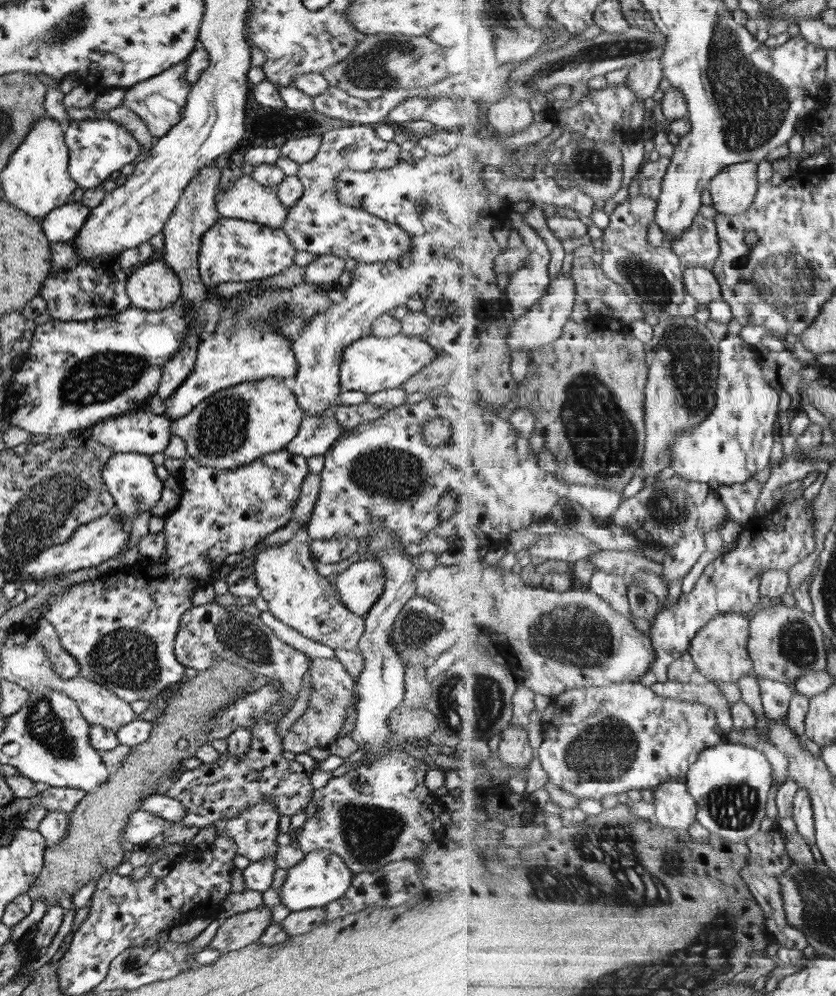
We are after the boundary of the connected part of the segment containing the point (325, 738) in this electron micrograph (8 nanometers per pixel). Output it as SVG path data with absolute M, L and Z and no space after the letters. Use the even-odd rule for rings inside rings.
M313 658L309 660L309 704L302 716L299 717L280 739L283 751L295 754L307 753L308 750L323 747L326 748L337 734L341 732L341 726L345 722L347 710L357 704L355 694L355 682L352 676L342 667L336 659Z

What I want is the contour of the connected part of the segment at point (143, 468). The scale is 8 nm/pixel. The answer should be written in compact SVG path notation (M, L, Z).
M111 453L100 470L101 480L114 500L114 506L110 510L120 518L124 530L130 530L133 516L140 512L150 512L160 498L162 482L157 479L155 465L149 458L150 455L145 454Z

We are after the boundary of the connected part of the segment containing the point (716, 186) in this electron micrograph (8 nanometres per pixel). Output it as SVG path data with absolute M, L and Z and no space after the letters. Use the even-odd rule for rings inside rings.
M747 161L725 167L709 184L712 206L725 216L739 216L755 202L760 183L757 161Z

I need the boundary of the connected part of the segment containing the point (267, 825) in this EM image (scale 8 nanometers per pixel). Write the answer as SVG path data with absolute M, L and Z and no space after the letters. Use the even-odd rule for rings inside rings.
M262 800L253 806L246 806L233 818L215 821L213 827L217 835L227 836L235 843L236 854L247 860L261 860L271 857L274 860L277 852L275 837L279 815L270 800Z

